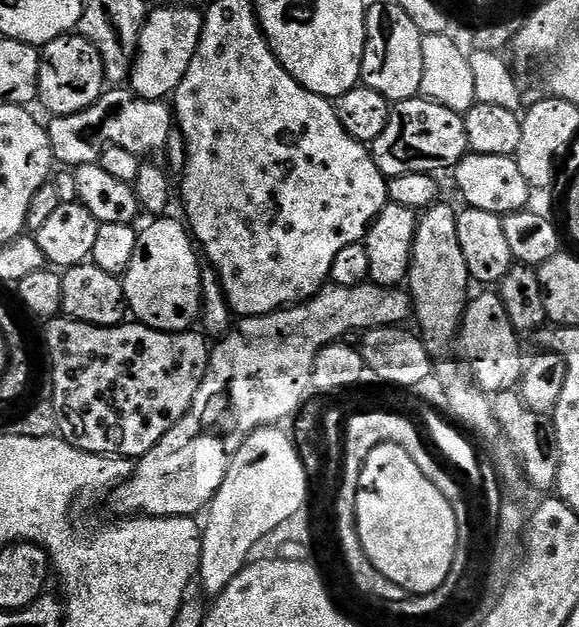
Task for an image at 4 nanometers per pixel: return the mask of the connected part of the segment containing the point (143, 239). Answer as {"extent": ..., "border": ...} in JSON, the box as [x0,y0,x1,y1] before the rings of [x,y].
{"extent":[121,217,201,332],"border":[[[156,217],[148,221],[151,223],[147,227],[139,230],[137,249],[133,251],[133,260],[129,260],[129,268],[121,281],[128,311],[142,325],[152,326],[155,330],[187,332],[194,327],[191,326],[194,322],[196,325],[201,314],[201,258],[188,227],[180,219],[179,223],[171,217]]]}

